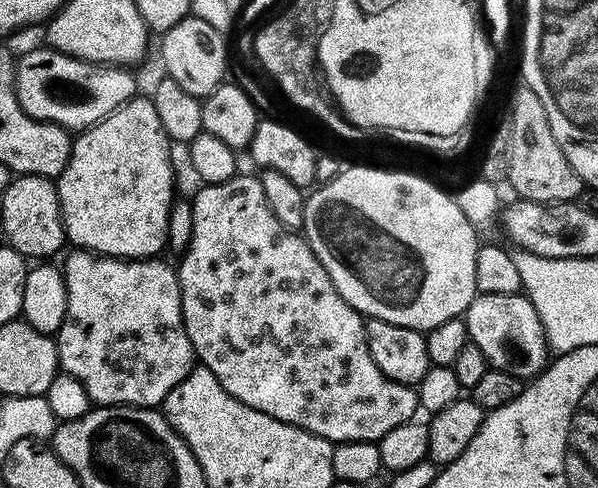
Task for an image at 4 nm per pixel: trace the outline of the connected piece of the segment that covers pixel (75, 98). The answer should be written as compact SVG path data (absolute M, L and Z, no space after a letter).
M41 45L19 56L16 96L31 119L56 123L72 133L79 133L106 118L111 111L137 94L136 79L128 71L131 70L124 65L87 63L84 59L75 59Z

